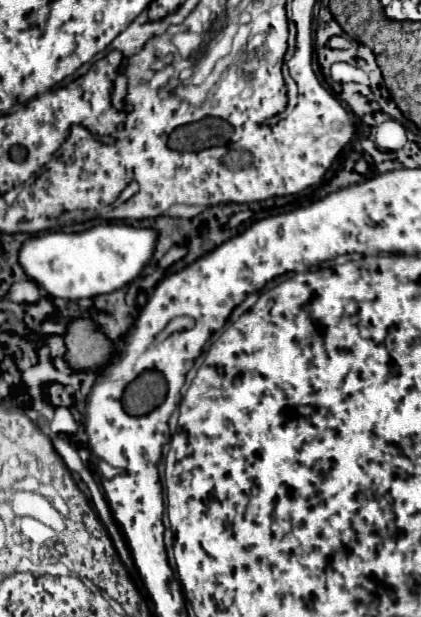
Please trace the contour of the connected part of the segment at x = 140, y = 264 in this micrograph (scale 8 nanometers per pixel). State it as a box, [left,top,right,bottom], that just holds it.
[19,222,159,300]

